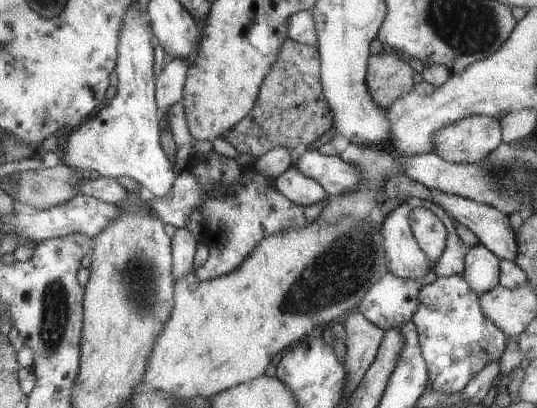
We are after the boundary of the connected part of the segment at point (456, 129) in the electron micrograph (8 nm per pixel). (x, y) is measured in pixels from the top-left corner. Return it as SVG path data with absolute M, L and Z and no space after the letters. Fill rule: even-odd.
M474 115L464 117L460 121L454 121L450 125L446 125L444 129L440 129L434 135L434 149L432 153L436 153L438 157L442 157L444 161L455 164L474 164L486 159L502 143L502 130L499 119Z

